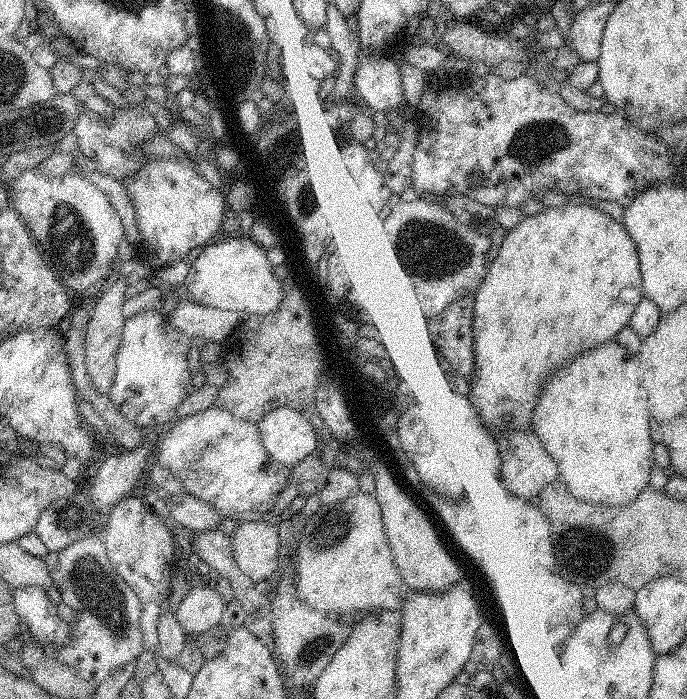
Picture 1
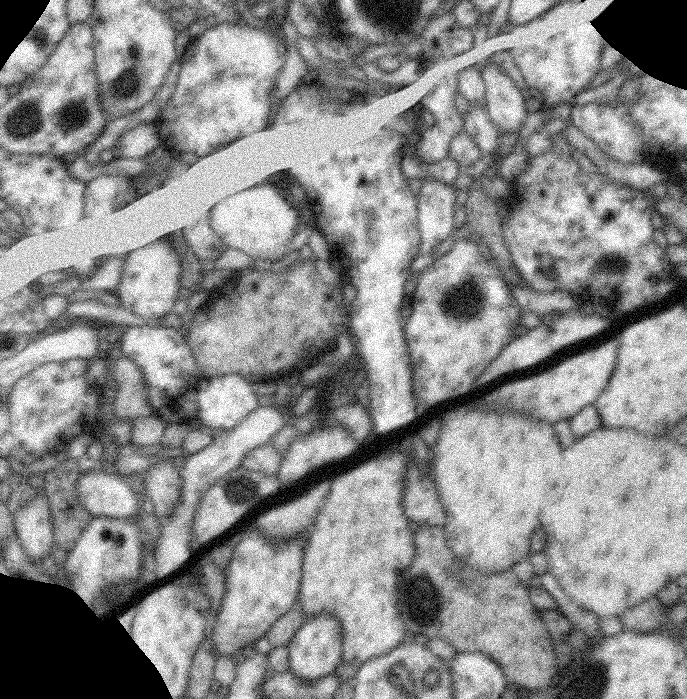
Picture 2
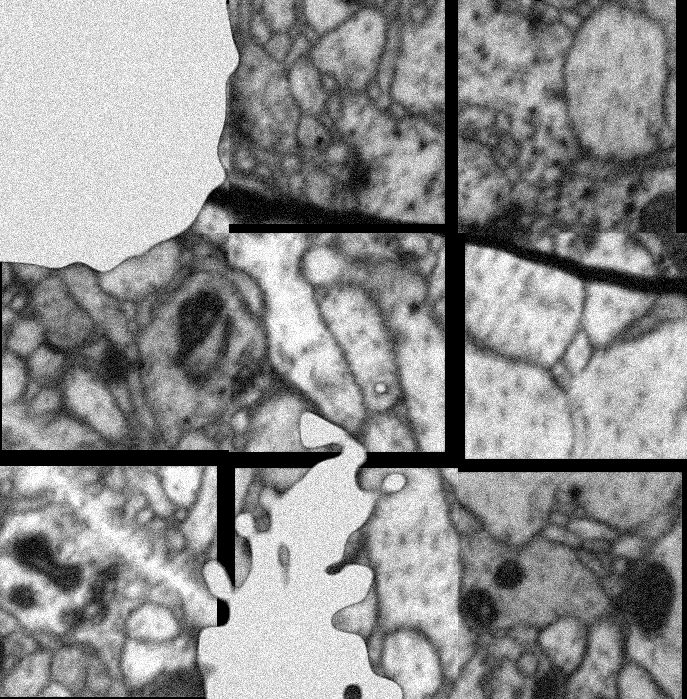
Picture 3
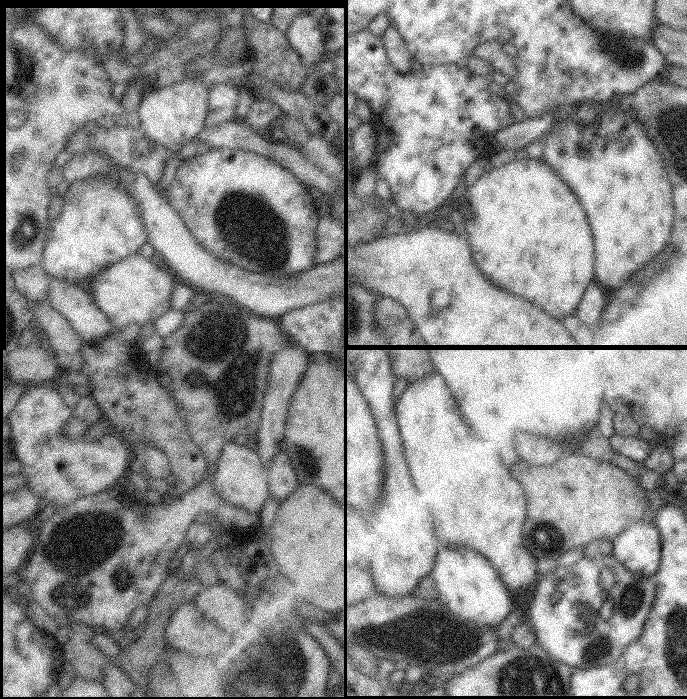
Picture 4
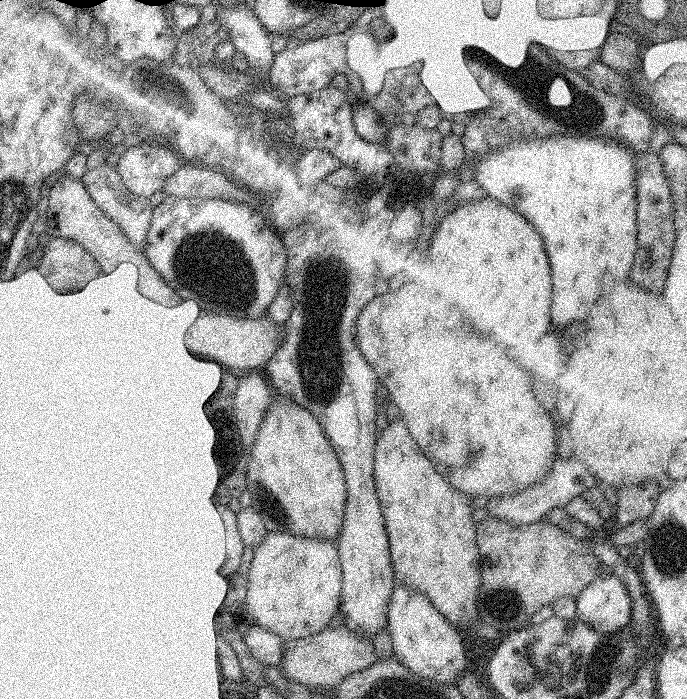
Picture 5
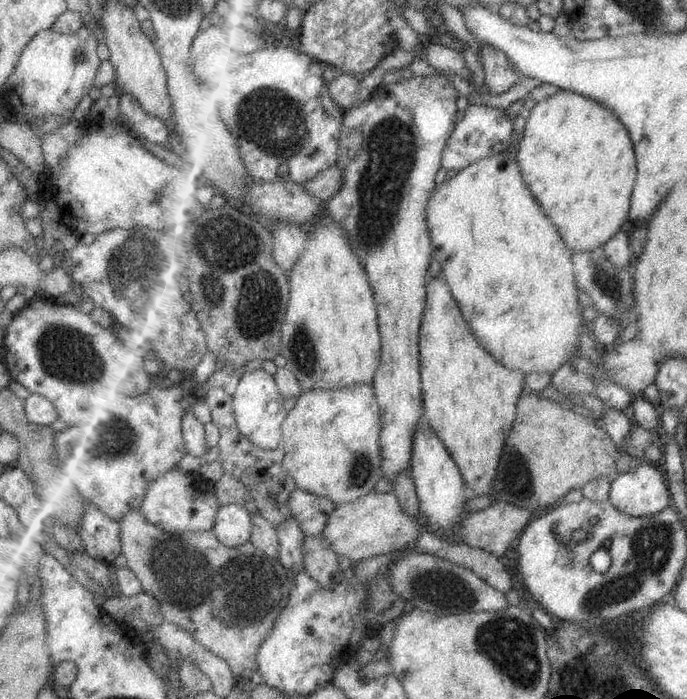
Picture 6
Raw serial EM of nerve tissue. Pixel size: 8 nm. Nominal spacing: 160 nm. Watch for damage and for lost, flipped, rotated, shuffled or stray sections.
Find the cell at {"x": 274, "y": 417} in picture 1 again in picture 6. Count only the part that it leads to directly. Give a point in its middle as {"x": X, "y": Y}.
{"x": 259, "y": 412}

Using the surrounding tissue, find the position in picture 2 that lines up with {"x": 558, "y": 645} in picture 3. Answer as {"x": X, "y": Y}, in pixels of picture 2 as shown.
{"x": 476, "y": 665}

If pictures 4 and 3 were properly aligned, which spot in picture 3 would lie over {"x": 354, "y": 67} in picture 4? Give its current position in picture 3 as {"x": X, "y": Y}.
{"x": 342, "y": 117}

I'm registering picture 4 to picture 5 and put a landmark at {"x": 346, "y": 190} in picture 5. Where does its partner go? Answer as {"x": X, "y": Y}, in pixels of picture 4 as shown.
{"x": 384, "y": 137}

